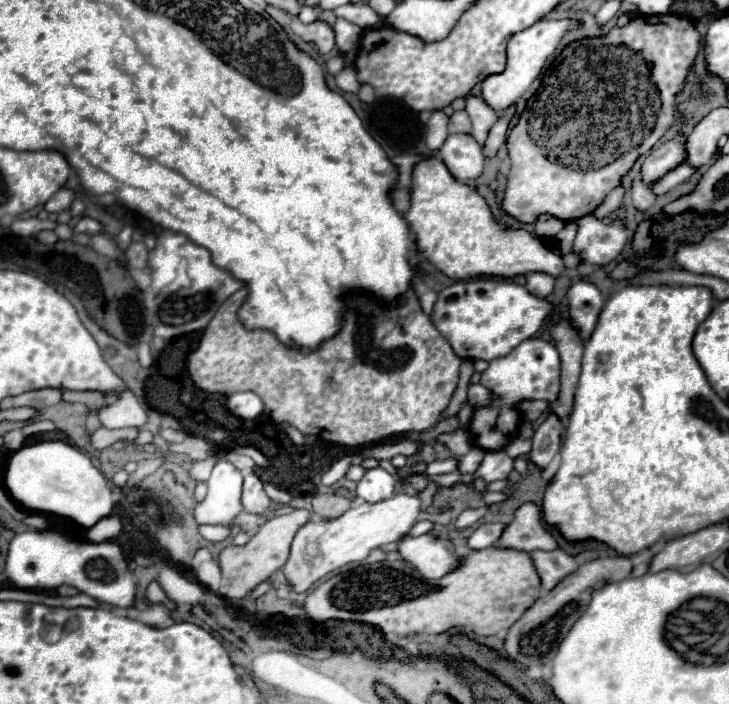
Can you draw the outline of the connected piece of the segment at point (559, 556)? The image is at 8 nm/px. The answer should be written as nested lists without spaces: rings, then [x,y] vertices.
[[[537,550],[531,552],[533,564],[537,564],[537,574],[541,576],[541,588],[543,592],[549,592],[555,588],[565,576],[575,572],[579,568],[579,562],[565,554],[563,550]]]

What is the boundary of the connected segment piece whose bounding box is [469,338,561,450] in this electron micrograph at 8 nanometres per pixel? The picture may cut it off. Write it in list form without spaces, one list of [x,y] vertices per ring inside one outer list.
[[[541,338],[523,340],[507,356],[491,360],[487,370],[481,374],[481,384],[493,392],[493,402],[485,408],[475,410],[473,422],[469,426],[473,444],[483,450],[505,448],[505,444],[517,436],[517,424],[521,420],[521,412],[515,408],[515,402],[525,398],[539,398],[553,402],[553,398],[559,392],[559,374],[561,374],[559,352],[555,346],[551,346]]]

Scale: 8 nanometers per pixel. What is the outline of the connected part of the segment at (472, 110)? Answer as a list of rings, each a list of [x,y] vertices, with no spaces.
[[[475,94],[465,96],[465,110],[467,110],[471,124],[473,124],[471,134],[475,136],[475,140],[479,144],[483,144],[487,138],[487,132],[499,120],[501,114],[493,112],[493,108],[489,108],[489,104],[485,104],[485,100],[481,96],[475,96]]]

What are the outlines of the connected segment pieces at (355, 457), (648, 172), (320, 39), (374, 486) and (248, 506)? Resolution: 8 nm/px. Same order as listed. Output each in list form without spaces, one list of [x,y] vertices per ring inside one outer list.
[[[350,453],[336,461],[327,472],[322,475],[321,482],[331,486],[345,477],[351,465],[360,465],[364,460],[358,453]]]
[[[683,138],[665,142],[657,148],[653,148],[647,156],[647,160],[643,162],[641,168],[641,180],[645,184],[655,182],[657,178],[661,178],[663,174],[671,172],[673,168],[677,168],[679,164],[683,164],[685,152],[683,152]]]
[[[293,16],[291,28],[293,28],[295,34],[301,36],[303,40],[315,42],[315,46],[317,46],[317,50],[319,50],[321,54],[327,54],[327,52],[333,48],[333,44],[335,44],[335,34],[333,34],[333,30],[331,30],[327,24],[323,24],[323,22],[301,24],[301,20],[297,20],[297,16]]]
[[[383,468],[367,470],[367,474],[357,484],[357,496],[369,504],[375,504],[377,500],[389,500],[393,492],[395,492],[395,478]]]
[[[249,472],[245,476],[241,502],[243,502],[243,510],[249,512],[249,514],[263,514],[271,506],[271,500],[269,500],[269,496],[263,490],[263,482],[253,472]]]

